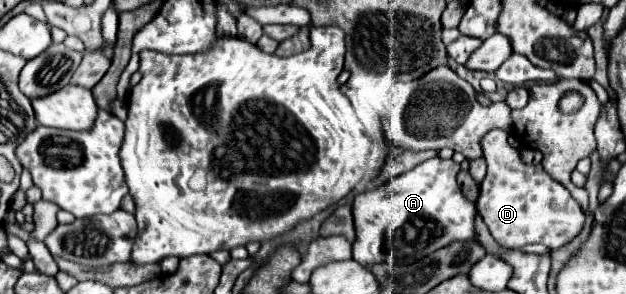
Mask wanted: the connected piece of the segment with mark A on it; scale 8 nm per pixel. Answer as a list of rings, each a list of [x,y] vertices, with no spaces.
[[[431,158],[391,182],[355,196],[355,244],[353,260],[359,264],[413,264],[427,254],[451,244],[453,240],[475,238],[475,204],[457,186],[459,164],[453,160]]]

